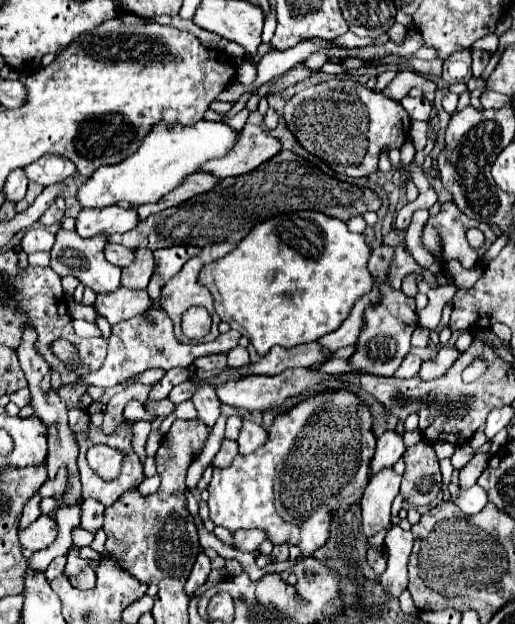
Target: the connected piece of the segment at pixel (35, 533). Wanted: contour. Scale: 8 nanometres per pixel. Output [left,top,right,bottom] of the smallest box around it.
[19,516,57,550]

